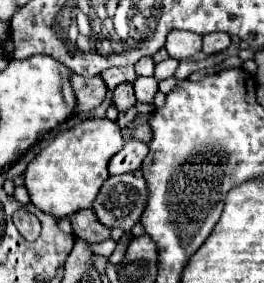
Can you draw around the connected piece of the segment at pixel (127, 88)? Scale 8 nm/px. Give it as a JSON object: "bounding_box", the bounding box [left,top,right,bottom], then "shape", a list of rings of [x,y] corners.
{"bounding_box":[113,83,137,113],"shape":[[[123,83],[113,91],[113,105],[117,107],[119,113],[129,111],[133,105],[137,103],[135,95],[133,95],[133,85],[131,83]]]}

